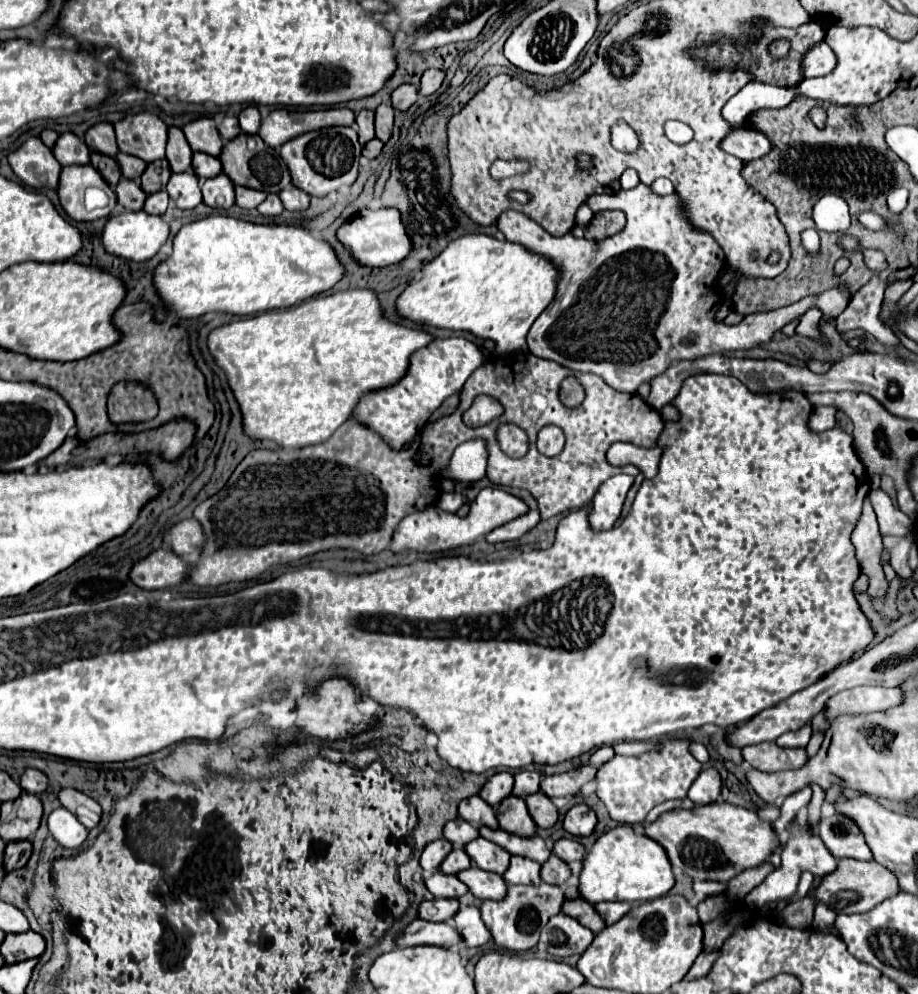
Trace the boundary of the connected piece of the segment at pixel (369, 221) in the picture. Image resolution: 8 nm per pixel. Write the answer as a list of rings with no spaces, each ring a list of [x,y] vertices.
[[[381,208],[381,210],[359,210],[355,218],[347,220],[345,224],[339,226],[337,230],[339,242],[351,252],[351,256],[361,264],[361,266],[389,266],[399,260],[403,260],[411,248],[413,242],[405,232],[405,226],[401,222],[401,216],[395,208]]]

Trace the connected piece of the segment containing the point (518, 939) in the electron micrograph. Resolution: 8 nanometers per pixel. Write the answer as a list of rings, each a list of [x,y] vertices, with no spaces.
[[[541,882],[539,886],[509,884],[503,900],[485,900],[481,904],[481,916],[499,948],[511,952],[525,952],[539,942],[541,928],[547,924],[549,916],[561,912],[563,902],[565,902],[565,894],[559,886],[545,884],[545,882]]]

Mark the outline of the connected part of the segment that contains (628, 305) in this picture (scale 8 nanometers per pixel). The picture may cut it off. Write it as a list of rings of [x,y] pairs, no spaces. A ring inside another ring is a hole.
[[[641,182],[631,190],[593,195],[586,204],[577,210],[576,223],[589,223],[602,210],[618,209],[627,214],[627,226],[611,238],[589,242],[575,238],[571,232],[563,237],[551,236],[515,210],[503,212],[497,220],[497,228],[509,242],[529,246],[530,251],[549,256],[561,272],[561,276],[557,276],[557,296],[553,304],[541,312],[527,334],[529,352],[539,358],[553,360],[575,372],[597,374],[617,392],[635,394],[643,382],[659,376],[677,360],[749,350],[767,342],[775,330],[803,316],[811,306],[837,318],[839,333],[861,328],[873,334],[883,346],[895,346],[899,342],[879,320],[887,284],[877,276],[855,292],[853,298],[847,284],[841,284],[785,308],[749,314],[737,328],[729,328],[723,322],[715,324],[715,313],[723,298],[721,290],[715,288],[719,288],[719,272],[725,268],[725,254],[711,232],[691,224],[675,192],[659,196],[651,186]]]

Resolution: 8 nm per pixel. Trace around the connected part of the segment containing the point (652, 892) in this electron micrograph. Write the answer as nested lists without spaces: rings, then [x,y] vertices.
[[[617,826],[605,832],[585,856],[579,874],[579,894],[593,906],[607,900],[655,900],[665,896],[673,884],[675,880],[665,850],[655,840],[643,834],[637,836],[631,826]]]

